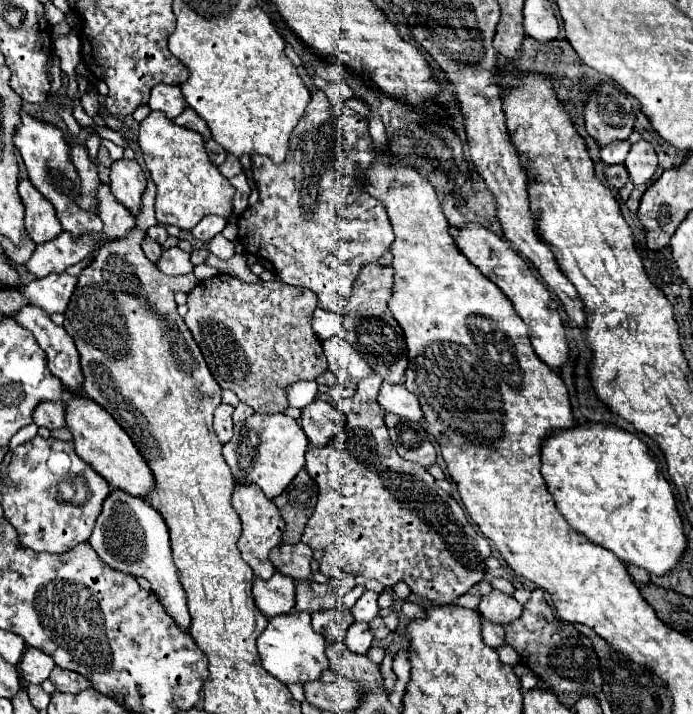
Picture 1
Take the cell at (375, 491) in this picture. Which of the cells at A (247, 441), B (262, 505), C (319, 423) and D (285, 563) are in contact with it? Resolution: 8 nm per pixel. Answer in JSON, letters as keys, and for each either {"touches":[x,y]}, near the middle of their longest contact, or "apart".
{"A":{"touches":[305,457]},"B":"apart","C":{"touches":[336,434]},"D":{"touches":[307,545]}}

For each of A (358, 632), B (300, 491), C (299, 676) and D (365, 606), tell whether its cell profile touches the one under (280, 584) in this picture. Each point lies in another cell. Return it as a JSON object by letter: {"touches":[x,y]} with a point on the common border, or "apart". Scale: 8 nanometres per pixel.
{"A":"apart","B":"apart","C":{"touches":[281,614]},"D":"apart"}

